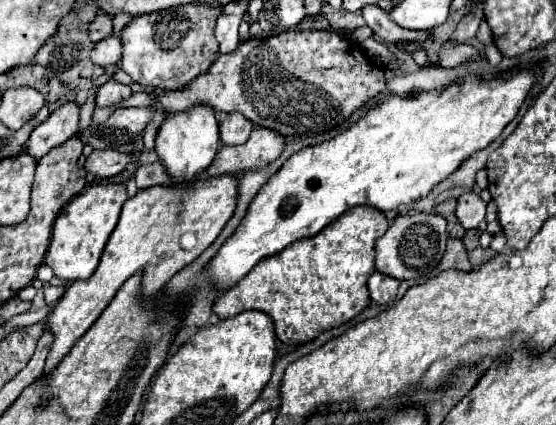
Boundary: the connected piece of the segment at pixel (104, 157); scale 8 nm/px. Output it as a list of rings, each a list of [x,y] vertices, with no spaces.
[[[92,150],[92,154],[86,158],[86,172],[92,172],[98,178],[108,180],[120,174],[128,162],[130,154],[122,154],[116,150]]]

